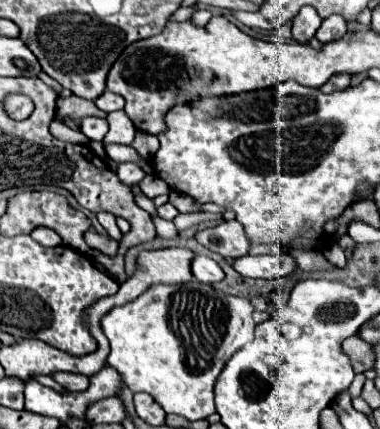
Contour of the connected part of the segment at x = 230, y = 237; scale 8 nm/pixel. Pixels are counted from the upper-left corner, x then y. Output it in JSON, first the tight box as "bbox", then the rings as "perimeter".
{"bbox":[195,219,249,259],"perimeter":[[[237,219],[221,221],[215,227],[201,229],[195,233],[195,239],[203,247],[207,247],[223,257],[237,259],[237,257],[247,255],[247,251],[249,251],[249,239],[245,235],[243,225]]]}

